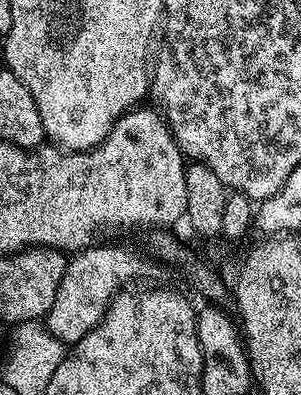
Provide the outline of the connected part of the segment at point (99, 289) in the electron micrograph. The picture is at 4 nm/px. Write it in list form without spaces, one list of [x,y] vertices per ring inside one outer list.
[[[101,246],[86,247],[85,250],[76,252],[66,262],[63,281],[55,295],[55,305],[51,305],[43,320],[49,332],[60,343],[66,345],[77,343],[98,327],[101,318],[107,313],[111,300],[126,290],[130,286],[129,282],[157,279],[161,275],[162,268],[148,254],[140,255],[129,247]]]

